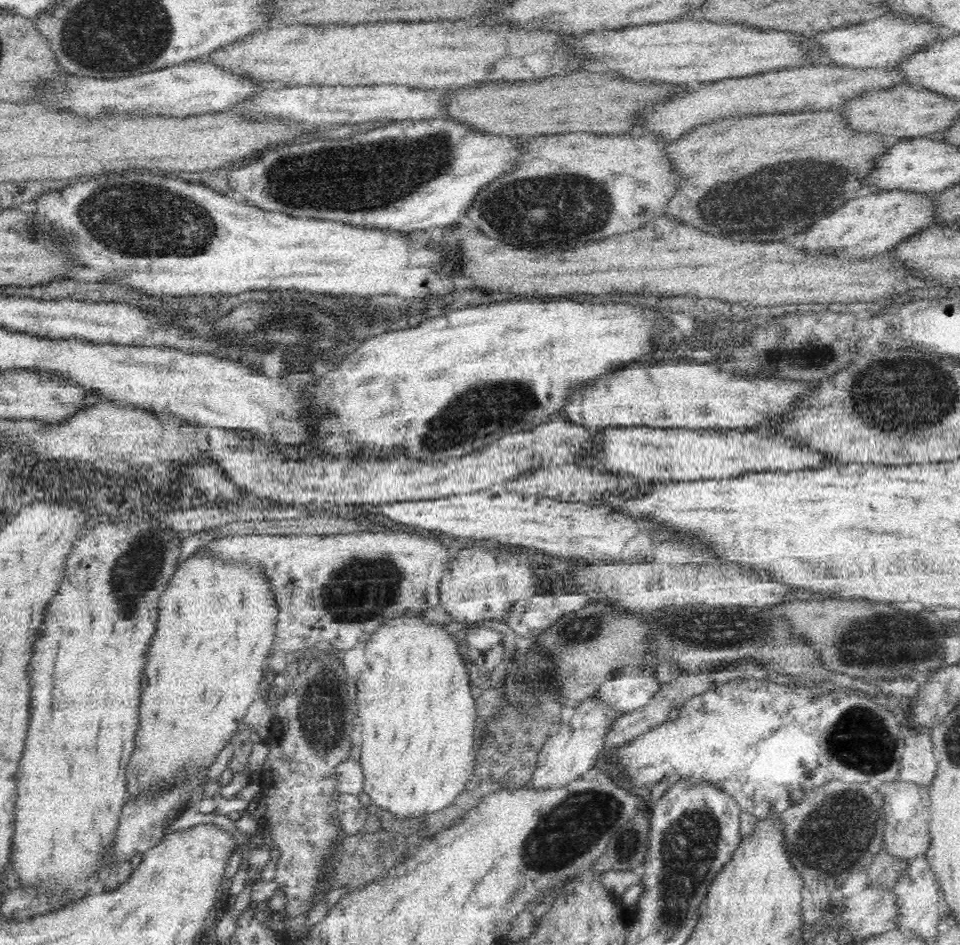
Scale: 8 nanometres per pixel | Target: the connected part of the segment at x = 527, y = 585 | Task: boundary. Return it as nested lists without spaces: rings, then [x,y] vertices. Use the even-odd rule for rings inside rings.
[[[461,547],[451,562],[451,572],[443,578],[440,587],[440,605],[457,623],[482,622],[496,620],[507,623],[507,614],[515,602],[540,594],[538,574],[532,570],[527,549],[522,552],[498,550],[498,548]]]

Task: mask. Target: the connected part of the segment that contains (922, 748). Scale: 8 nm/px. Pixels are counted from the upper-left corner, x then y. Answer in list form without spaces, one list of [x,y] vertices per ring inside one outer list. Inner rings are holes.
[[[906,732],[905,744],[899,781],[929,787],[936,778],[938,768],[932,736],[924,732]]]

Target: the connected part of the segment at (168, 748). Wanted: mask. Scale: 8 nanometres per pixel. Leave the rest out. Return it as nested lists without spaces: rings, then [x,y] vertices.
[[[199,548],[195,552],[196,554],[190,556],[184,564],[180,565],[180,568],[176,568],[170,579],[168,590],[162,593],[159,600],[160,618],[157,622],[158,628],[156,628],[147,665],[143,672],[146,674],[148,682],[146,687],[143,688],[140,705],[140,728],[136,733],[136,754],[132,754],[132,762],[130,762],[130,768],[128,768],[128,794],[136,794],[136,790],[148,790],[148,786],[158,786],[160,783],[168,783],[169,780],[174,782],[176,776],[172,776],[172,774],[176,774],[176,770],[180,770],[180,766],[188,766],[188,762],[194,762],[195,766],[200,767],[209,766],[214,762],[216,756],[221,754],[221,751],[236,734],[250,704],[259,697],[260,682],[263,679],[262,664],[266,662],[276,640],[276,624],[278,624],[276,614],[278,614],[278,610],[274,608],[276,606],[274,592],[270,590],[274,586],[274,582],[271,582],[270,574],[266,573],[266,566],[263,566],[263,562],[258,564],[254,559],[252,564],[248,564],[248,560],[246,560],[246,564],[242,564],[240,560],[236,562],[234,558],[230,562],[228,560],[216,560],[216,558],[208,556],[208,552],[214,552],[214,550],[207,550],[207,548]]]

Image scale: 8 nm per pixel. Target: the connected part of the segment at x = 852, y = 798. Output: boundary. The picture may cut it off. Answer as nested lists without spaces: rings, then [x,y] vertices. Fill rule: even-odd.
[[[834,780],[809,791],[779,818],[785,824],[792,863],[803,873],[803,922],[814,925],[828,913],[832,890],[850,880],[856,870],[872,865],[874,857],[884,849],[885,798],[877,784]]]

